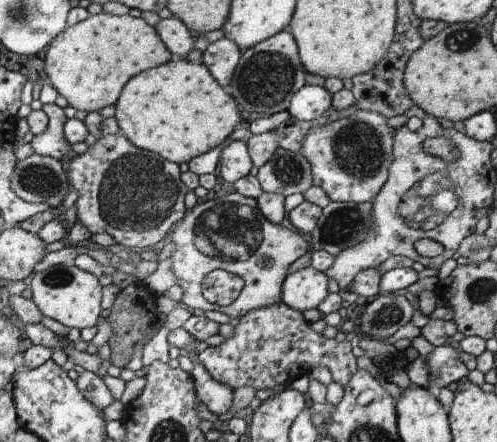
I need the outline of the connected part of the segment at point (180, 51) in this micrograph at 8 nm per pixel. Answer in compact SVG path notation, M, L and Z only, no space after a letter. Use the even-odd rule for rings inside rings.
M175 16L161 19L155 26L158 37L169 47L177 58L186 58L193 49L195 39L189 33L189 27Z

